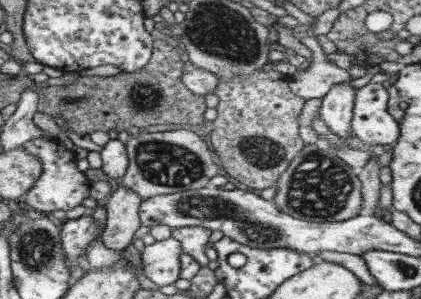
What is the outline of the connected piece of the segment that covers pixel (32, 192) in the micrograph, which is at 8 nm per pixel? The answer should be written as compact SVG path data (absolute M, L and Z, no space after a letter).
M33 138L23 144L23 149L28 154L33 154L42 163L42 172L38 181L28 190L23 203L29 210L36 214L48 215L55 210L67 212L80 206L84 199L90 196L90 185L92 184L84 172L76 167L77 158L62 141L57 138Z

